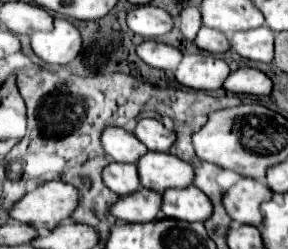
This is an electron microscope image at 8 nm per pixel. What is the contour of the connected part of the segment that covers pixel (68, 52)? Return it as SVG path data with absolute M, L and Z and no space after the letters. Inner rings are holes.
M56 18L52 30L30 36L30 46L34 54L48 64L68 64L78 56L82 38L68 20Z

